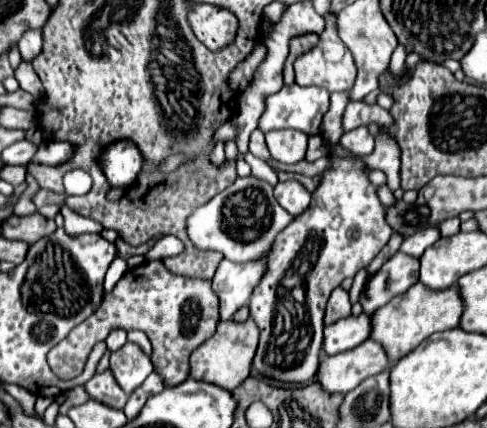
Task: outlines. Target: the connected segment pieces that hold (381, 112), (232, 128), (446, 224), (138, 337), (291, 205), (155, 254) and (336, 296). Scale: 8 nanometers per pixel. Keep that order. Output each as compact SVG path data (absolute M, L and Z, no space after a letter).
M362 100L358 102L350 102L344 118L342 118L344 130L354 130L358 126L368 126L368 124L382 124L382 126L390 126L392 124L392 116L388 114L388 110L380 108L378 104L366 104Z
M228 121L222 127L220 127L214 134L214 141L217 143L219 140L235 140L237 135L237 125Z
M450 218L450 220L444 220L438 228L440 228L440 234L442 234L442 236L452 236L452 234L458 234L458 232L460 232L460 218Z
M130 330L127 332L127 339L138 344L148 356L151 355L152 346L144 332L140 330Z
M298 180L278 182L274 186L274 196L278 204L292 216L300 216L310 206L310 192Z
M160 236L156 240L156 244L144 254L146 260L154 260L154 258L168 258L168 256L176 256L178 252L182 252L182 242L176 236Z
M340 286L332 292L328 306L326 306L326 316L324 316L324 324L334 324L340 318L350 316L350 300L348 300L348 292L342 290Z

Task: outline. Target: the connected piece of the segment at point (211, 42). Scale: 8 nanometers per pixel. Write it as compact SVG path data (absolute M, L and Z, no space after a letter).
M192 4L188 14L196 38L210 50L220 50L236 36L236 20L230 12L210 4Z

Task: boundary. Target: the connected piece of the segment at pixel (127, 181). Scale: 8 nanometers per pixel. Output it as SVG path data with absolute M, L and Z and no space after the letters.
M122 140L120 144L110 144L102 154L102 166L108 182L114 188L130 188L138 176L138 168L142 168L142 156L136 152L134 144Z

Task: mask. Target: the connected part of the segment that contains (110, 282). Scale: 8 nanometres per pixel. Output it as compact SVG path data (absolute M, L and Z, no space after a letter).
M114 258L114 260L112 260L112 264L110 264L110 268L108 268L108 272L106 272L104 292L110 292L110 290L116 286L116 282L124 276L124 272L126 272L126 270L128 270L126 260L122 260L122 258Z

